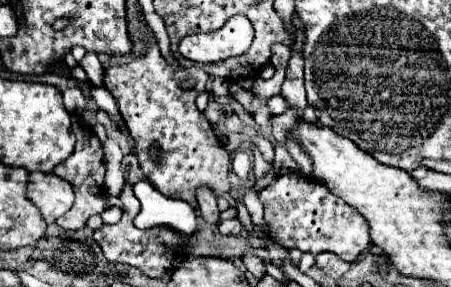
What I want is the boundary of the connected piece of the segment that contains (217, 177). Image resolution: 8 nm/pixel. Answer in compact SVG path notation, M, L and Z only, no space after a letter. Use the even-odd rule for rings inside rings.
M152 34L146 36L150 42L148 54L142 60L130 60L124 64L114 64L104 72L104 86L112 92L118 102L120 116L126 122L126 128L136 140L140 170L146 174L150 184L164 196L184 200L194 210L198 208L194 192L198 186L206 184L215 191L224 192L224 174L230 172L230 156L224 150L224 144L216 138L212 124L196 108L196 96L206 92L208 74L200 70L172 70L156 46ZM194 78L194 86L184 90L180 82ZM152 142L158 142L164 150L160 162L152 162L148 148Z

